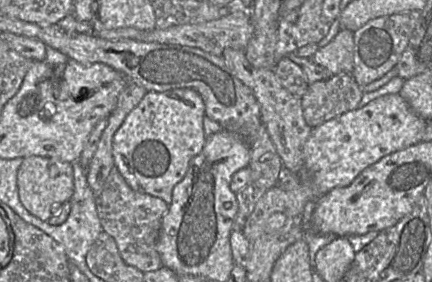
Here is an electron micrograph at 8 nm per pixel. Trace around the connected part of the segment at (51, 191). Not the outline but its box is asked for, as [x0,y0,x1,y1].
[17,156,74,221]

